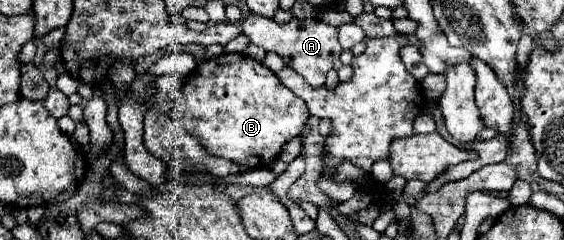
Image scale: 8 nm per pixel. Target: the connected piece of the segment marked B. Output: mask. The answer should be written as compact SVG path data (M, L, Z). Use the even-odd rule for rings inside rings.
M223 53L219 57L211 57L203 61L193 75L185 79L183 91L177 99L175 109L171 111L171 117L183 127L211 153L235 163L241 163L245 167L267 167L271 161L277 159L281 147L291 139L297 137L303 129L303 125L309 119L309 109L293 95L279 79L277 75L267 69L263 63L235 53Z

